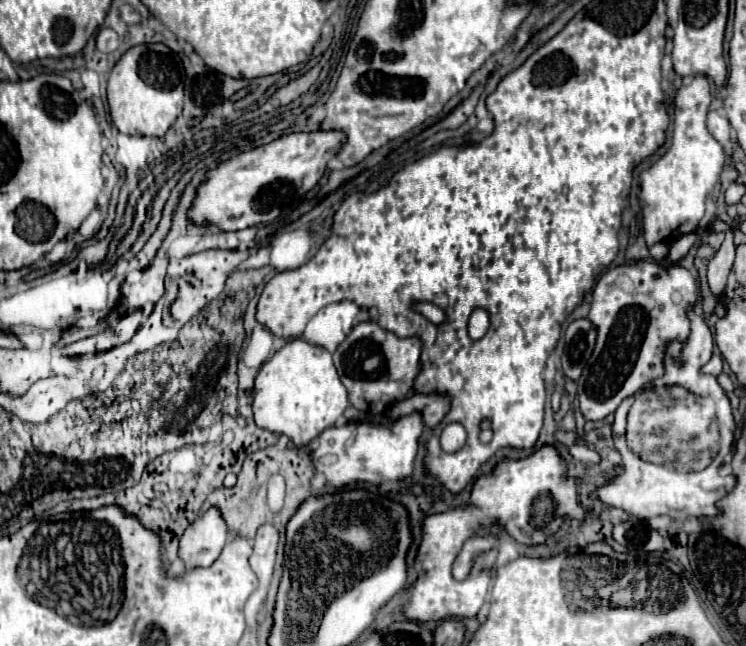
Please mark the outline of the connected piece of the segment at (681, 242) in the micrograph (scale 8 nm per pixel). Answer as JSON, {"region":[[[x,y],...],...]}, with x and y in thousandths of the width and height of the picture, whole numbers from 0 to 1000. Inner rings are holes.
{"region":[[[922,361],[922,364],[914,364],[912,370],[906,370],[898,382],[898,392],[895,392],[895,401],[898,404],[912,404],[914,398],[920,398],[920,392],[928,385],[933,373],[933,364],[930,361]]]}

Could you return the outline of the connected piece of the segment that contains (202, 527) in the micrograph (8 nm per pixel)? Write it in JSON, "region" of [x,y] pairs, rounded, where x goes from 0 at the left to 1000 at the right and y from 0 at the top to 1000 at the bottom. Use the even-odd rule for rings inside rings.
{"region":[[[282,785],[271,800],[257,807],[241,834],[241,862],[255,878],[284,875],[306,837],[306,813],[292,785]]]}

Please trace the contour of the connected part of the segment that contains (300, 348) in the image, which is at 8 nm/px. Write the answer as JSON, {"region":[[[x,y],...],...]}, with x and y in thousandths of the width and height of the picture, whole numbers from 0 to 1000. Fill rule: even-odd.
{"region":[[[394,525],[351,565],[343,584],[338,630],[346,661],[383,673],[397,692],[410,692],[456,649],[466,630],[466,615],[445,562],[445,550],[432,537]]]}

